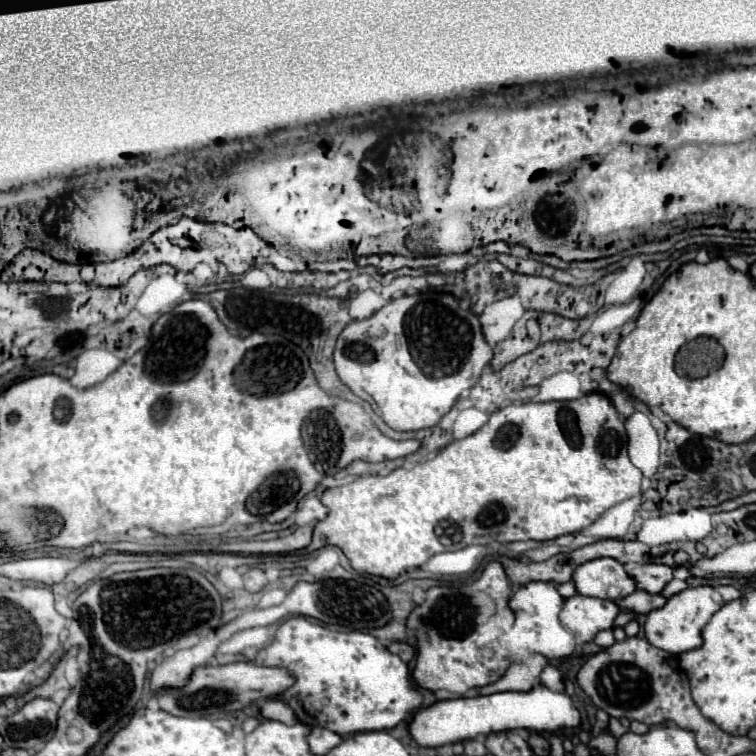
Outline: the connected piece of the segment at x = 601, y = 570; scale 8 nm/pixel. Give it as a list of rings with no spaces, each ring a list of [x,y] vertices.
[[[598,558],[586,564],[580,564],[572,576],[576,592],[584,596],[608,598],[608,588],[618,586],[622,596],[628,596],[636,590],[634,580],[626,574],[624,566],[614,558]]]

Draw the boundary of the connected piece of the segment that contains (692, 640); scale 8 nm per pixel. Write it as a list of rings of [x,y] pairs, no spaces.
[[[720,585],[716,588],[712,586],[696,586],[682,590],[680,594],[672,596],[666,600],[666,604],[658,610],[652,610],[646,616],[646,624],[644,624],[644,634],[646,640],[650,640],[650,644],[654,644],[656,648],[662,648],[664,652],[670,654],[682,654],[688,650],[696,650],[702,646],[702,630],[708,624],[708,620],[730,600],[740,598],[742,592],[734,586]]]

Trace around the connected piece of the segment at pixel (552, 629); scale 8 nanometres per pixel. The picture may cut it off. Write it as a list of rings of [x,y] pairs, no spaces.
[[[528,582],[520,586],[510,598],[510,608],[516,616],[514,626],[510,632],[502,634],[500,644],[504,648],[522,648],[528,652],[536,652],[546,656],[548,660],[570,656],[574,652],[576,638],[568,630],[564,630],[564,626],[558,620],[562,604],[564,604],[564,598],[558,594],[556,586],[550,582]]]

